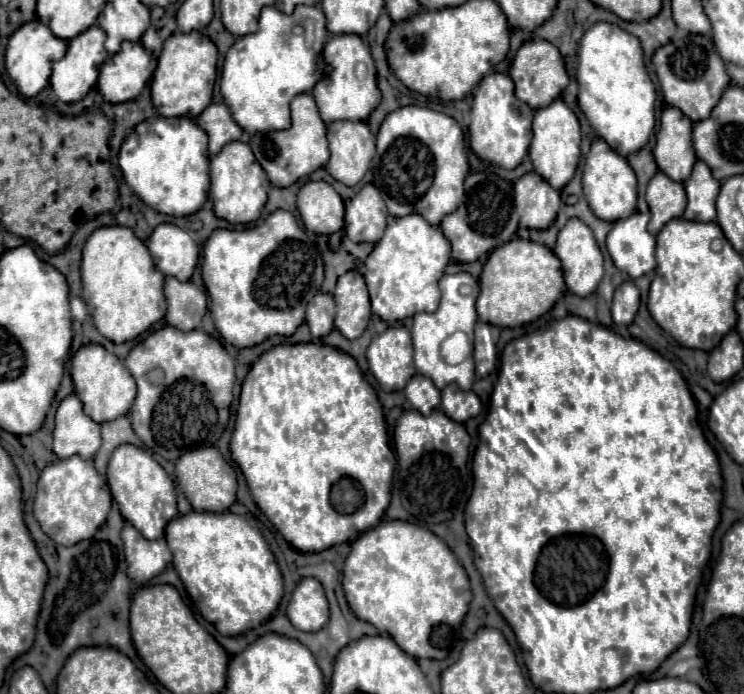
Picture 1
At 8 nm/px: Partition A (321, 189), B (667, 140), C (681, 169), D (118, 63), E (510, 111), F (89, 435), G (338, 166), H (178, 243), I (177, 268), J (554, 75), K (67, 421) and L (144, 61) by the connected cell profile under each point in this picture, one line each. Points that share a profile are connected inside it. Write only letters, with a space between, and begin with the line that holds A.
A
B C
D L
E
F K
G
H I
J

